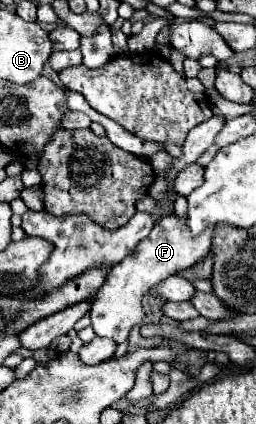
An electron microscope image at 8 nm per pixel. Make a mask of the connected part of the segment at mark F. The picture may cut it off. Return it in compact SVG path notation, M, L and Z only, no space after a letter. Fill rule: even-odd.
M175 215L163 217L159 221L157 227L153 227L153 231L149 233L147 239L143 239L133 255L129 255L129 259L123 259L117 267L109 269L109 275L105 279L105 283L101 285L101 289L97 291L93 305L91 305L91 325L97 337L109 337L113 339L117 345L125 343L129 339L129 331L135 325L143 323L145 311L141 305L143 295L159 285L161 281L165 281L167 277L193 267L195 263L199 263L201 259L205 259L209 255L209 243L211 243L211 231L215 227L209 227L209 231L201 233L197 239L193 239L189 235L187 223L177 219Z

